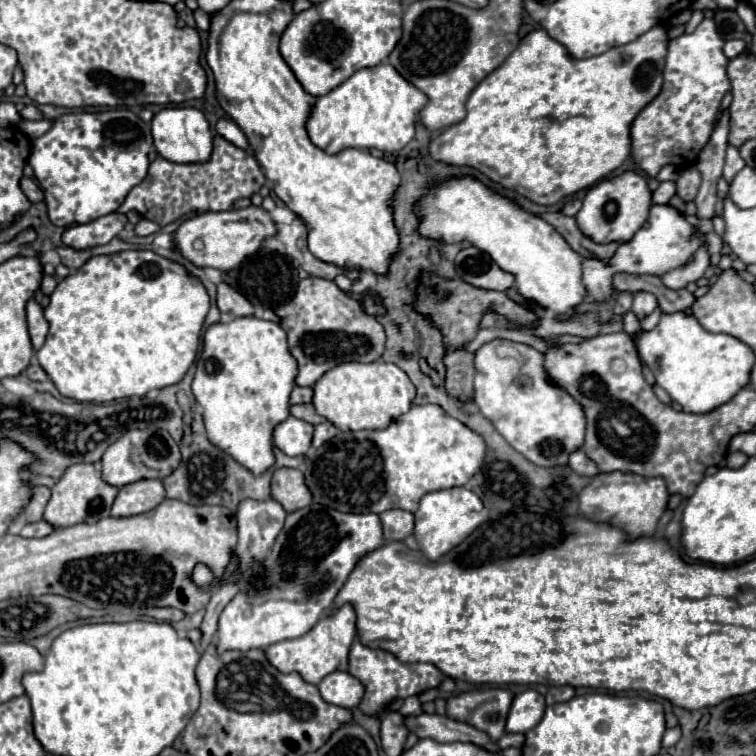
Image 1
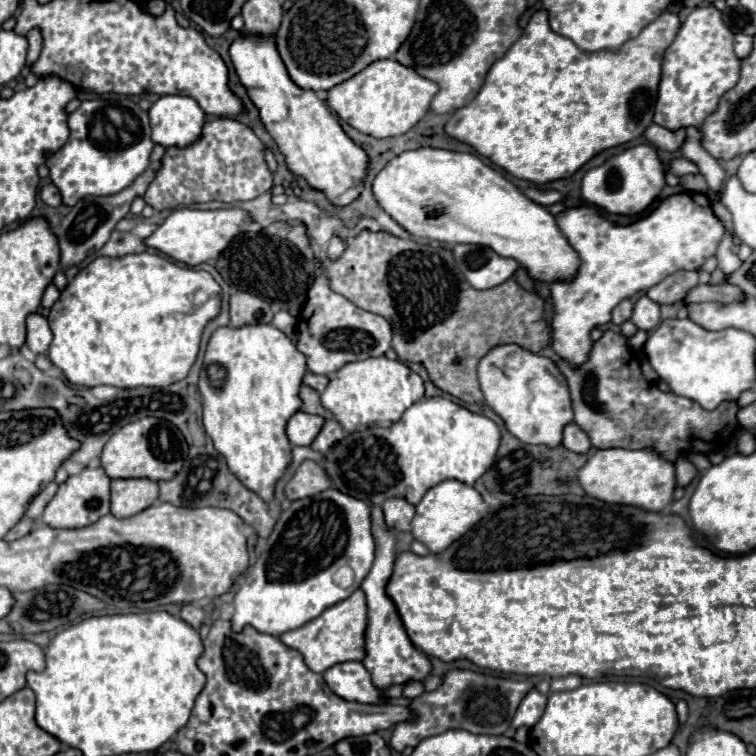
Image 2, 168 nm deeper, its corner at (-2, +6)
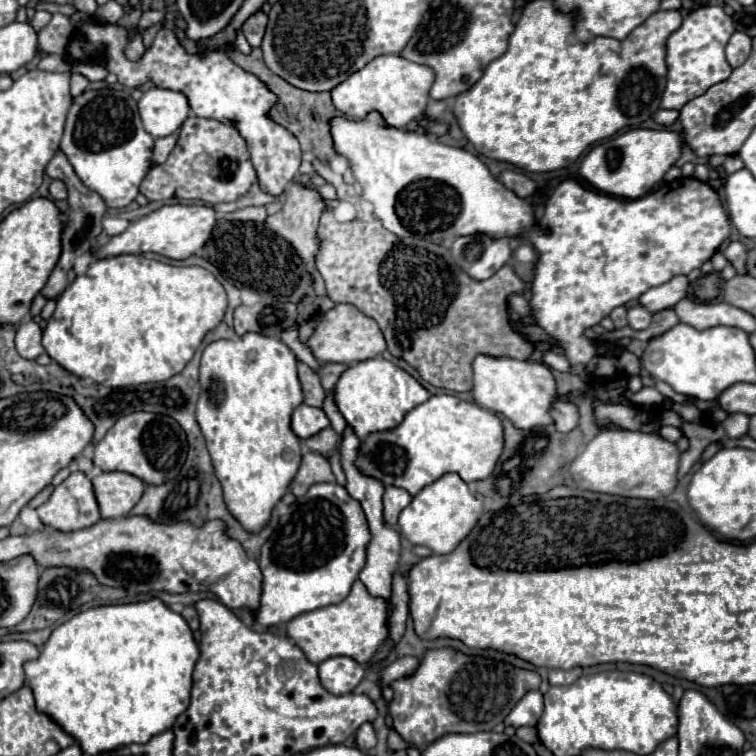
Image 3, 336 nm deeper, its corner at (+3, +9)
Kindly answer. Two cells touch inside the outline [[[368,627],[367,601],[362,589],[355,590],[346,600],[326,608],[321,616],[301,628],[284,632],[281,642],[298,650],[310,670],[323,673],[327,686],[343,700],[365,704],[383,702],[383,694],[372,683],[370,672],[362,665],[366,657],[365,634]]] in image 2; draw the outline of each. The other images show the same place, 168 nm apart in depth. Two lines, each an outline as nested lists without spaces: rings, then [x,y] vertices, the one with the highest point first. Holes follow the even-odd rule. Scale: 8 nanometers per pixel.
[[[362,589],[355,590],[346,600],[326,608],[321,616],[303,624],[301,628],[284,632],[281,642],[298,650],[310,670],[324,673],[334,664],[363,661],[366,657],[365,634],[368,627],[367,601]]]
[[[348,661],[334,664],[323,673],[327,686],[343,700],[365,704],[383,702],[383,694],[372,683],[370,672],[362,661]]]

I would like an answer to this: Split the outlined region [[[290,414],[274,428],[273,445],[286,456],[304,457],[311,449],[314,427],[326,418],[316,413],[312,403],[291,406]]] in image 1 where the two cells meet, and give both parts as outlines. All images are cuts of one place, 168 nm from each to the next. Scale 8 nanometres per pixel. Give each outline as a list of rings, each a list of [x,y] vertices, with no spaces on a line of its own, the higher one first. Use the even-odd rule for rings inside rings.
[[[312,403],[291,406],[290,414],[293,418],[304,420],[304,422],[308,422],[308,424],[314,425],[314,427],[326,421],[326,418],[323,418],[323,416],[320,416],[320,414],[316,413],[316,409],[314,409]]]
[[[288,416],[273,430],[273,445],[286,456],[304,457],[311,449],[314,425]]]

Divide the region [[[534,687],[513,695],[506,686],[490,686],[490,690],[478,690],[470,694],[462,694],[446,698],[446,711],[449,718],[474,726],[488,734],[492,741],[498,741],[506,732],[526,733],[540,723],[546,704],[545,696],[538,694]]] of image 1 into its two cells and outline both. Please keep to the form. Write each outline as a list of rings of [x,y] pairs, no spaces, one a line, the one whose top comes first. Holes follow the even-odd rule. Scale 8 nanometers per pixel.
[[[490,686],[490,690],[478,690],[446,698],[449,718],[474,726],[498,741],[505,734],[505,724],[510,711],[513,693],[506,686]]]
[[[532,687],[513,695],[505,724],[505,733],[526,733],[540,723],[546,704],[545,696],[536,691]]]

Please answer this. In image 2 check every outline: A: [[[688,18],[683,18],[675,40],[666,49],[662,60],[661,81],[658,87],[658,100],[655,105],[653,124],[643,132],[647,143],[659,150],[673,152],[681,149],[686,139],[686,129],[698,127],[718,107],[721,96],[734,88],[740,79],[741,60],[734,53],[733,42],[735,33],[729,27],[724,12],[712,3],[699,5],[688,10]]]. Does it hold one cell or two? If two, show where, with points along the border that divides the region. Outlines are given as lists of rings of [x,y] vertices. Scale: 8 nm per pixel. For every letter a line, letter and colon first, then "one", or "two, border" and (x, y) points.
A: two, border (653, 123), (658, 123), (671, 130), (675, 130), (678, 127), (685, 129)

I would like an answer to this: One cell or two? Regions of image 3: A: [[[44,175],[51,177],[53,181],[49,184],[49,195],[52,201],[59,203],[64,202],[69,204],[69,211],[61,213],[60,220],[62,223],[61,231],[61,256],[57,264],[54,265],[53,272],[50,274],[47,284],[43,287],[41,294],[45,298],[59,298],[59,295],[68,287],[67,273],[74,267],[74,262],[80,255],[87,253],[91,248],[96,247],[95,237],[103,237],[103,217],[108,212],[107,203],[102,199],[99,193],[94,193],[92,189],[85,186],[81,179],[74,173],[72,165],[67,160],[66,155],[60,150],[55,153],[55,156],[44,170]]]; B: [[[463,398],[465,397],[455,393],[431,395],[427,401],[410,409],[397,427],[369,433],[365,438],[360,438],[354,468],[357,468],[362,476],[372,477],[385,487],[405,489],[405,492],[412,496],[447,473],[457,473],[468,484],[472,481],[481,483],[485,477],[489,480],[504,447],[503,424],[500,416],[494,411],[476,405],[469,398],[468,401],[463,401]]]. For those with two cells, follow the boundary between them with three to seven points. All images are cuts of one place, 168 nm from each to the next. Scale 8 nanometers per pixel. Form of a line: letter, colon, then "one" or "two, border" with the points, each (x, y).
A: two, border (53, 180), (59, 179), (65, 185), (67, 195), (64, 202)
B: one

